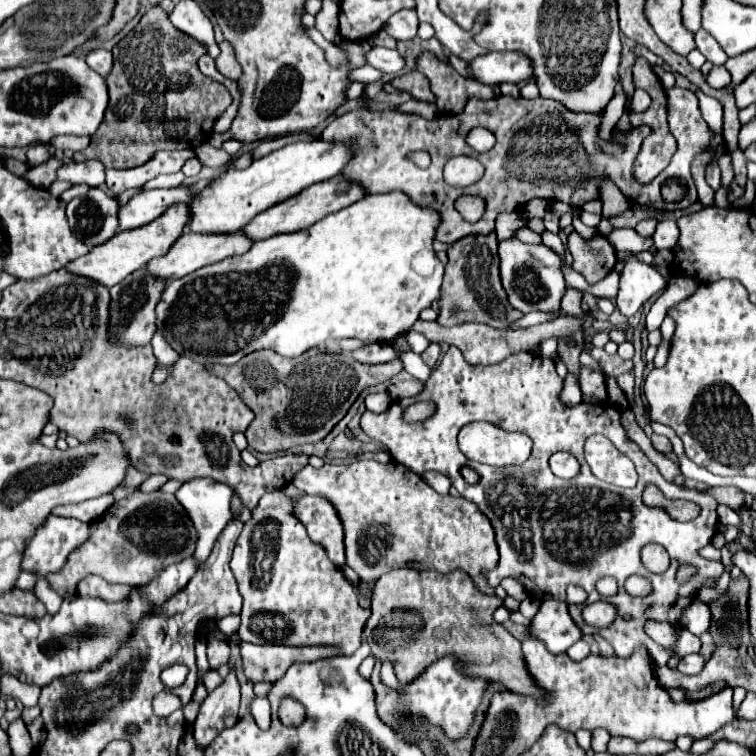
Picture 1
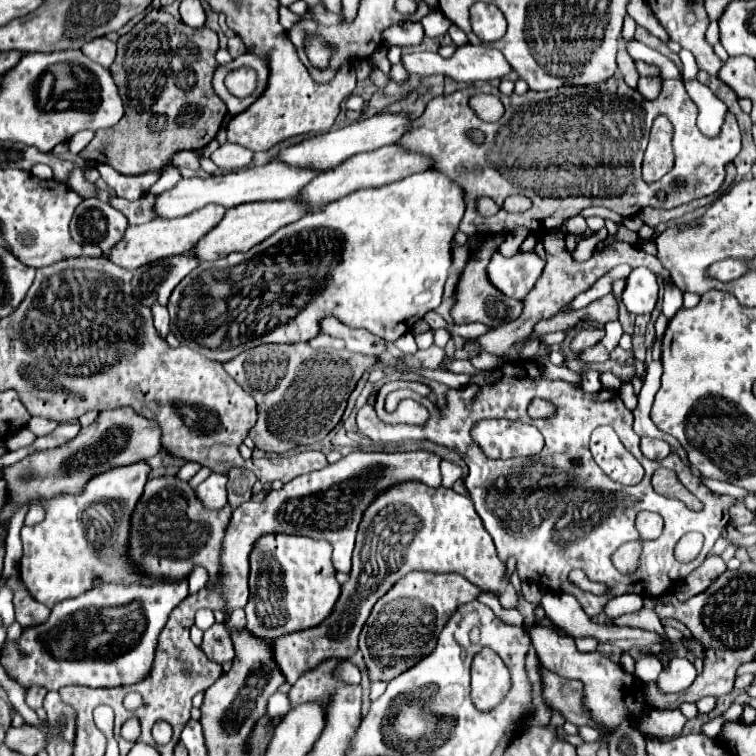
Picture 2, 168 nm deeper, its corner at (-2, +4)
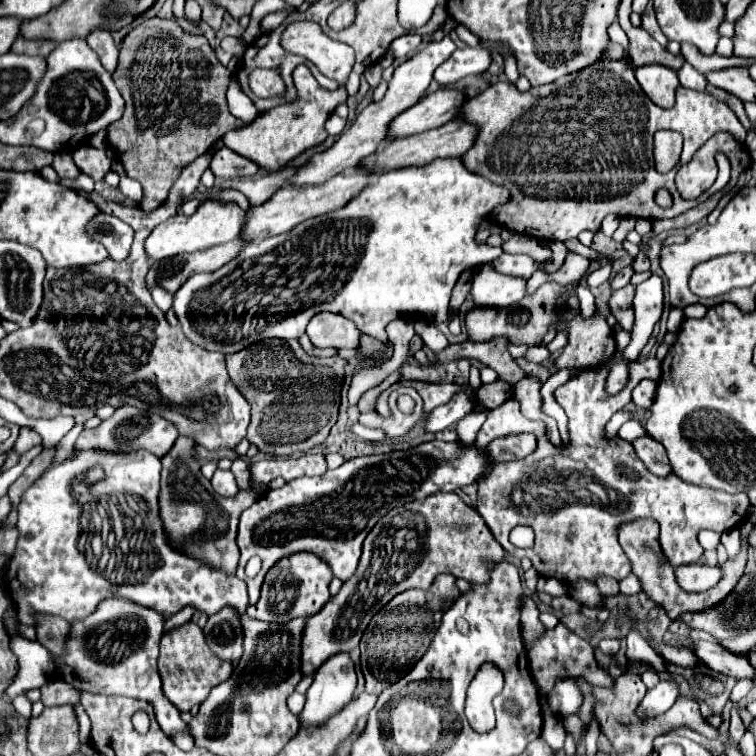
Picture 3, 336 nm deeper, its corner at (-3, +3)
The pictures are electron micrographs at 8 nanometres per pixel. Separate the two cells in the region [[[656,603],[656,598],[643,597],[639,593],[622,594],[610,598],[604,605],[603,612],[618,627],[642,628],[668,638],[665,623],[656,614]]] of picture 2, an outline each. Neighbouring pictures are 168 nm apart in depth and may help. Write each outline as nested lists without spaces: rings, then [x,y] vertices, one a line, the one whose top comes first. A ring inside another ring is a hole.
[[[639,593],[622,594],[610,598],[604,605],[603,612],[608,616],[608,620],[612,620],[624,614],[639,612],[643,607],[643,596]]]
[[[643,597],[643,608],[636,613],[629,613],[621,615],[617,618],[610,620],[618,627],[632,627],[632,628],[642,628],[643,630],[650,630],[652,632],[658,632],[660,636],[668,638],[665,633],[665,623],[659,618],[655,611],[655,605],[657,603],[656,598]]]

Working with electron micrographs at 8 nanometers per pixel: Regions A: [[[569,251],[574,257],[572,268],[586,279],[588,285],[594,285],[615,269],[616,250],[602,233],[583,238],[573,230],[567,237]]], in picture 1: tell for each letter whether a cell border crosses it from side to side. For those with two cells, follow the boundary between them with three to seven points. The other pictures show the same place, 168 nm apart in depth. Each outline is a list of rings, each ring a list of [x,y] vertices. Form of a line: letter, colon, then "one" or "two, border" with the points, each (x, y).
A: one

